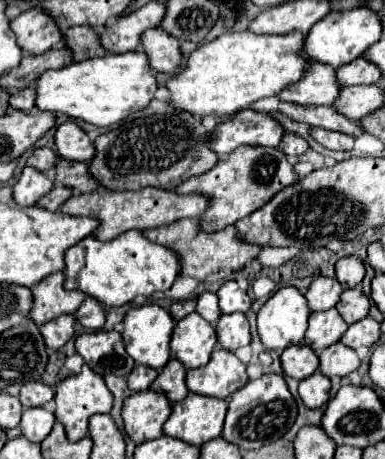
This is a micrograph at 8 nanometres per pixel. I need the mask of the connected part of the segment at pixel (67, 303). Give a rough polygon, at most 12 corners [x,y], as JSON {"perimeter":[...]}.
{"perimeter":[[61,272],[31,288],[29,318],[41,326],[85,300],[65,292]]}

